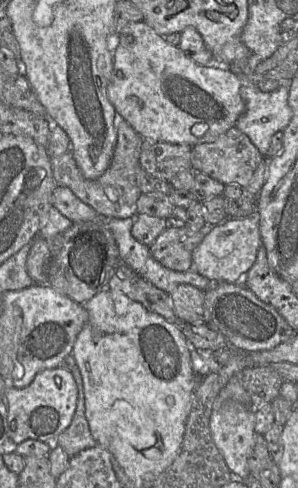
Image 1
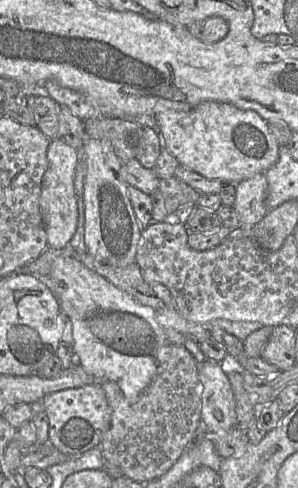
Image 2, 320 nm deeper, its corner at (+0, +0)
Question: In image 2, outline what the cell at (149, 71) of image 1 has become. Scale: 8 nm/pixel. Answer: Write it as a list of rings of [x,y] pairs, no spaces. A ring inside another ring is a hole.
[[[206,101],[188,112],[166,110],[154,115],[159,127],[161,148],[164,147],[179,165],[209,179],[236,184],[257,174],[265,174],[279,159],[276,138],[268,130],[267,122],[253,110],[242,110],[228,103]]]

